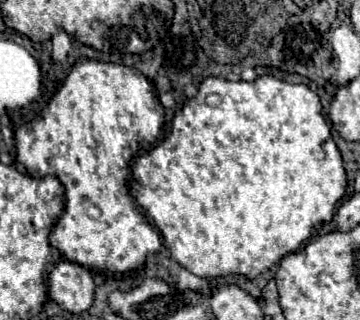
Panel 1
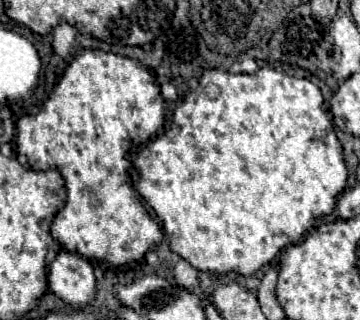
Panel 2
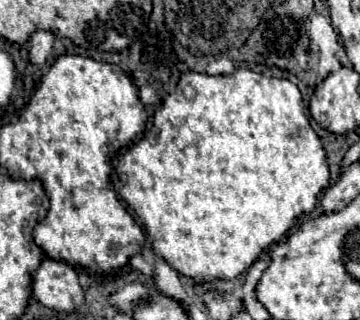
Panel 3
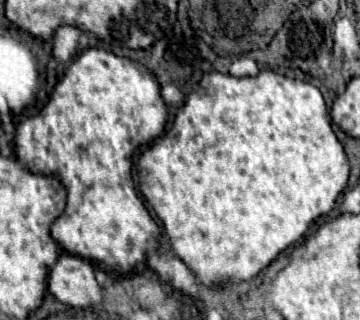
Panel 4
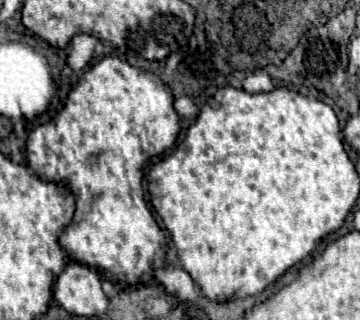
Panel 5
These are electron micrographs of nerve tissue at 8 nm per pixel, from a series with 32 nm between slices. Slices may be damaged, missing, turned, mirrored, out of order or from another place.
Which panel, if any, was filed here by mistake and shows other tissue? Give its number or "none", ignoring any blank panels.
none

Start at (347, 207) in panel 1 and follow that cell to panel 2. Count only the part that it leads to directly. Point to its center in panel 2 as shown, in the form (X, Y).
(352, 203)

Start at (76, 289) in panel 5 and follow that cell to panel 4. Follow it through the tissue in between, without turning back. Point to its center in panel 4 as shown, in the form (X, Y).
(72, 280)

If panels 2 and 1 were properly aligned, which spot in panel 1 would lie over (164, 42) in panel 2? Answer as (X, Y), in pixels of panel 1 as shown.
(163, 51)

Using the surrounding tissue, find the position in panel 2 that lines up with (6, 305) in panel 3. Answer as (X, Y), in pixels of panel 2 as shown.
(21, 297)

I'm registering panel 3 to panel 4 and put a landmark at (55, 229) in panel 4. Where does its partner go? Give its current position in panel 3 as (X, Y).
(38, 236)

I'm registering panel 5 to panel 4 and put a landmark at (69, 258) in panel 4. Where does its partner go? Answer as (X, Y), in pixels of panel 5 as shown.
(76, 266)

